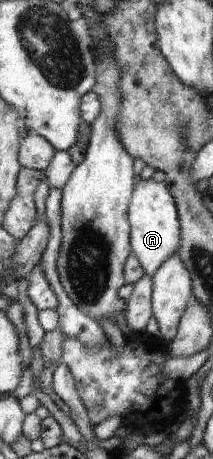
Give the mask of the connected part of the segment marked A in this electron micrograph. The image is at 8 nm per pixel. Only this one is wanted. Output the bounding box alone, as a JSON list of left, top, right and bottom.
[127,180,182,277]

